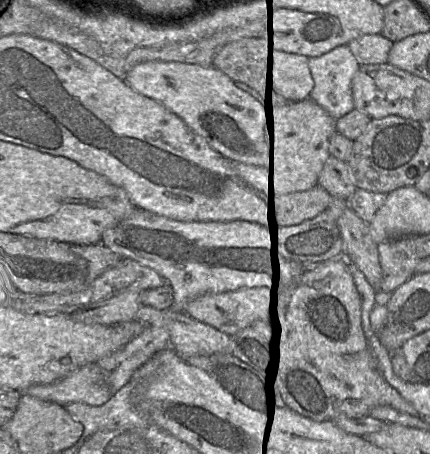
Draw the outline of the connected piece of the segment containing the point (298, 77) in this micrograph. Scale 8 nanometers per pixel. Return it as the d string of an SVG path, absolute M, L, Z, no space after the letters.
M271 44L267 64L273 79L294 100L310 99L315 87L310 57L284 52Z

